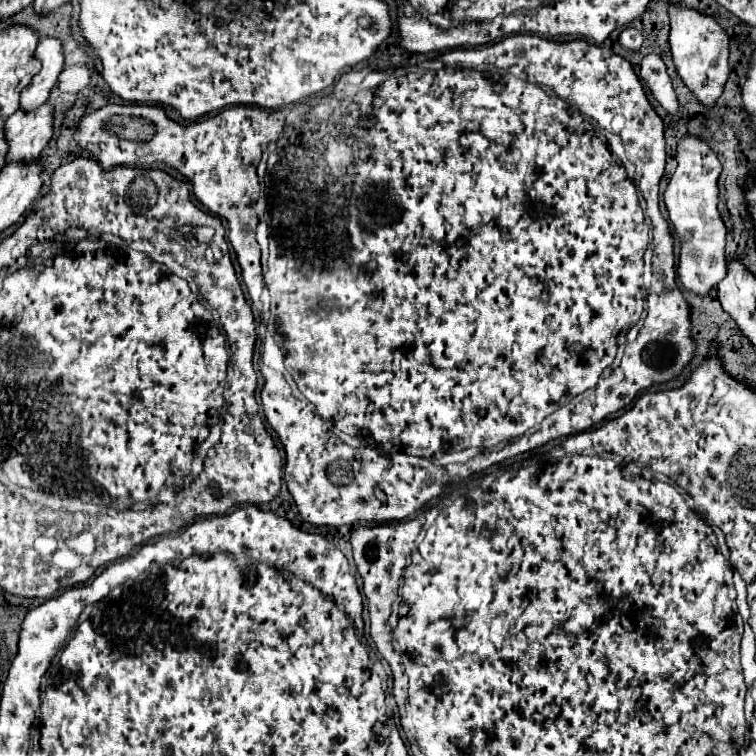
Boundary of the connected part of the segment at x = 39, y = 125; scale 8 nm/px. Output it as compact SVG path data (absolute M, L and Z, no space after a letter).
M41 104L39 108L25 112L17 110L5 122L5 136L9 142L7 162L33 160L49 144L53 136L53 104Z

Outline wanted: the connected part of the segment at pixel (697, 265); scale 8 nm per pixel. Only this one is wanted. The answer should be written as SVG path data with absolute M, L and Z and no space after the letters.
M685 134L677 144L677 170L669 180L665 190L665 206L669 210L669 220L675 226L675 232L681 240L681 256L679 256L679 280L681 284L705 296L719 280L727 274L725 260L725 224L717 210L719 188L717 180L721 174L721 162L717 154L705 144L701 138L693 134Z

